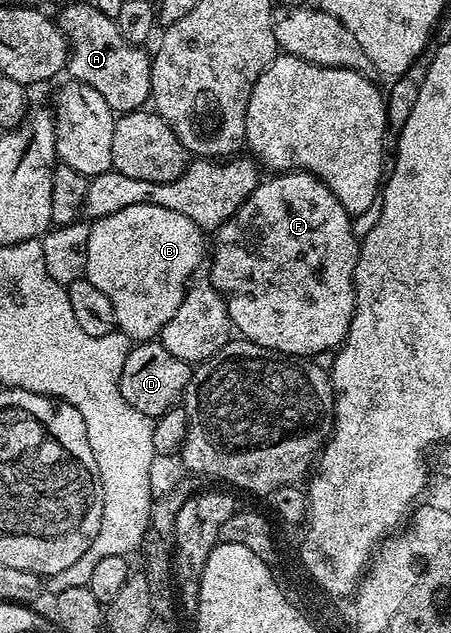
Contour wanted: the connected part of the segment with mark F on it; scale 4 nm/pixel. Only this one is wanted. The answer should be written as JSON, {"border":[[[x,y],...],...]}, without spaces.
{"border":[[[287,171],[277,175],[270,175],[267,179],[259,180],[258,185],[248,195],[248,199],[238,208],[236,215],[232,215],[213,234],[214,237],[214,258],[210,261],[210,274],[208,280],[216,287],[216,291],[224,299],[228,307],[230,324],[235,330],[238,329],[245,340],[251,341],[255,347],[268,349],[272,353],[280,353],[288,357],[299,359],[312,359],[320,351],[337,350],[346,339],[346,332],[350,329],[350,324],[354,318],[354,282],[352,280],[352,269],[360,248],[359,238],[354,236],[350,226],[351,214],[344,211],[344,207],[332,195],[332,191],[319,177],[312,176],[311,173],[301,171]]]}

